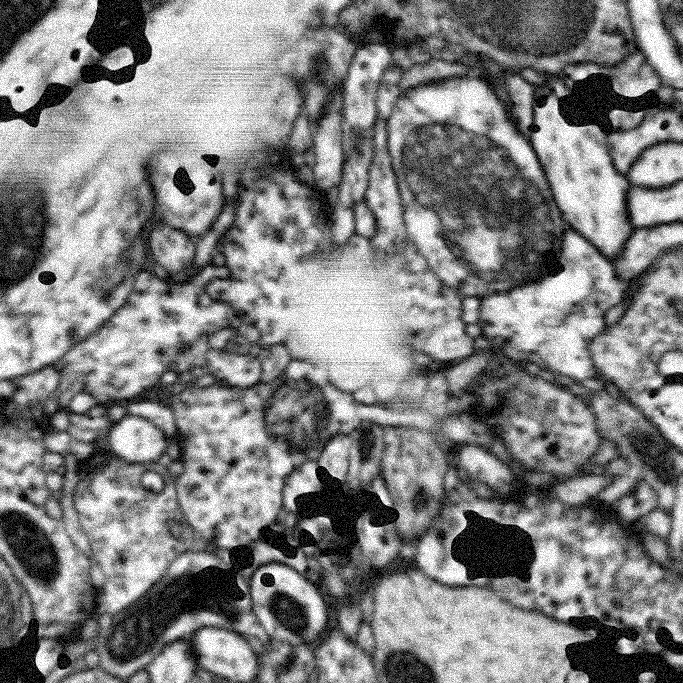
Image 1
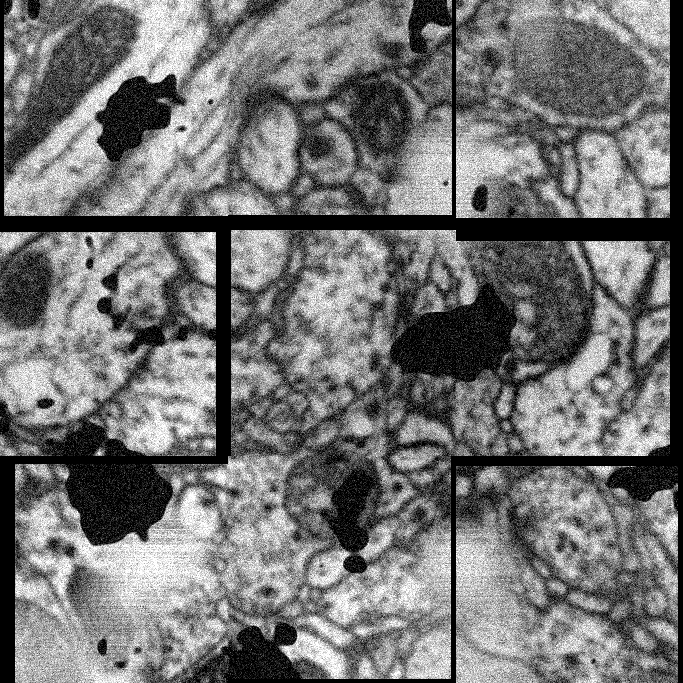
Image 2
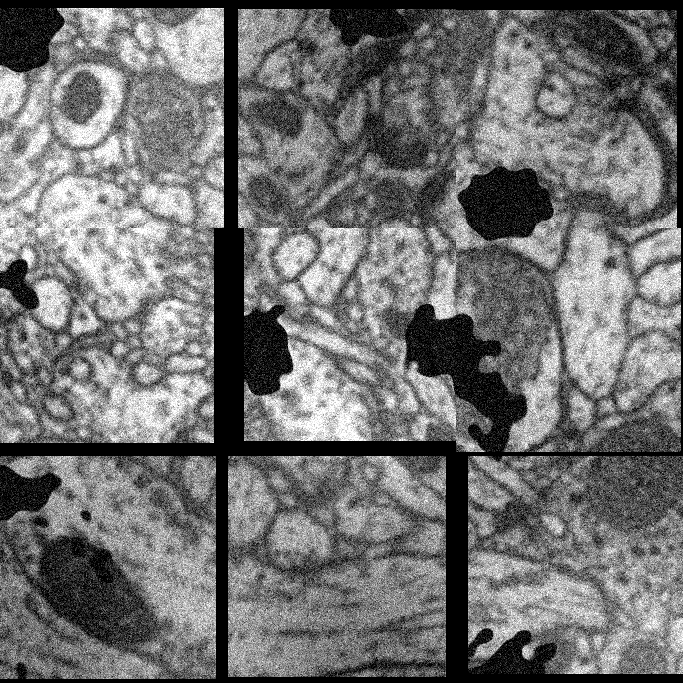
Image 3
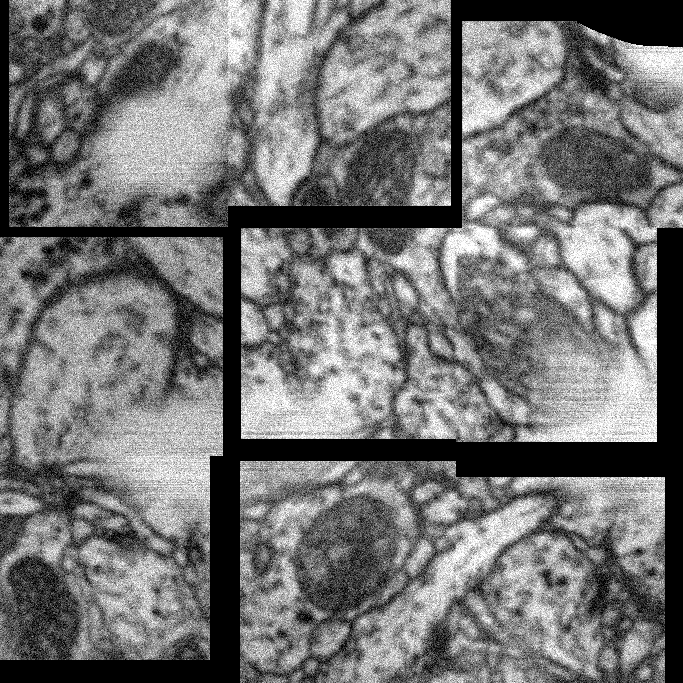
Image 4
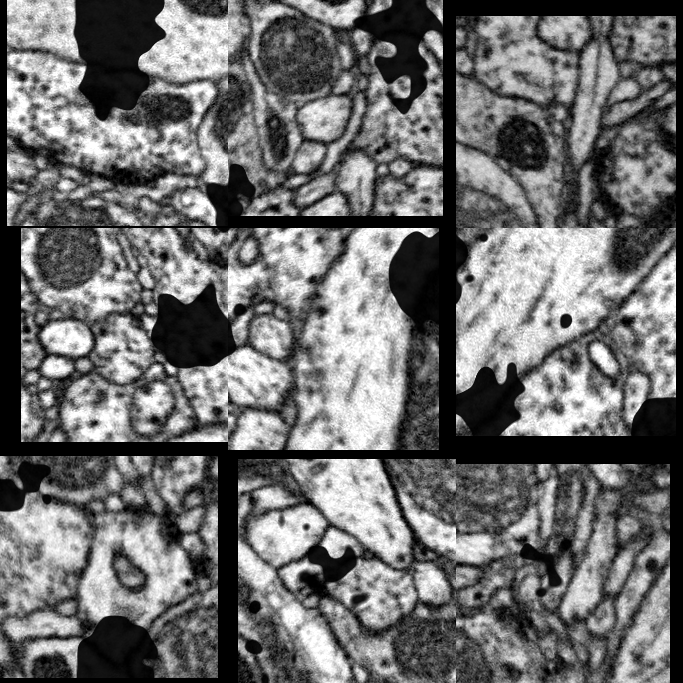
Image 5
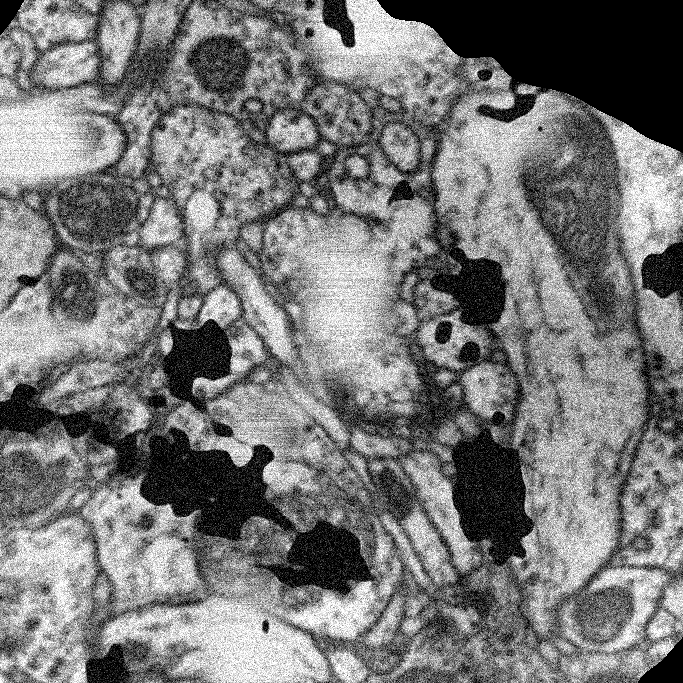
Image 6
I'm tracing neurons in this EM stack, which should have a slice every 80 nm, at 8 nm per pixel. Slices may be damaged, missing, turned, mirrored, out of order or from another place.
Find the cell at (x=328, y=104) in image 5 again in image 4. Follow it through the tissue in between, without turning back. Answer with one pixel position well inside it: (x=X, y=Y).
(x=328, y=639)

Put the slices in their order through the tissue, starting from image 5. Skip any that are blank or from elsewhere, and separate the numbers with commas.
5, 6, 3, 1, 2, 4

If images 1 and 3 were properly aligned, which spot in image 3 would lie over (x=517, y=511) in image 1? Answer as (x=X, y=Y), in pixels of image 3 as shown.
(x=353, y=57)

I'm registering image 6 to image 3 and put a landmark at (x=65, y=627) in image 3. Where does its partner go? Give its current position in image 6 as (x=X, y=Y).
(x=616, y=142)

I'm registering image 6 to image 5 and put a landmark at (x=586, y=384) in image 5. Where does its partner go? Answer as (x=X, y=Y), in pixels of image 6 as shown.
(x=675, y=453)

